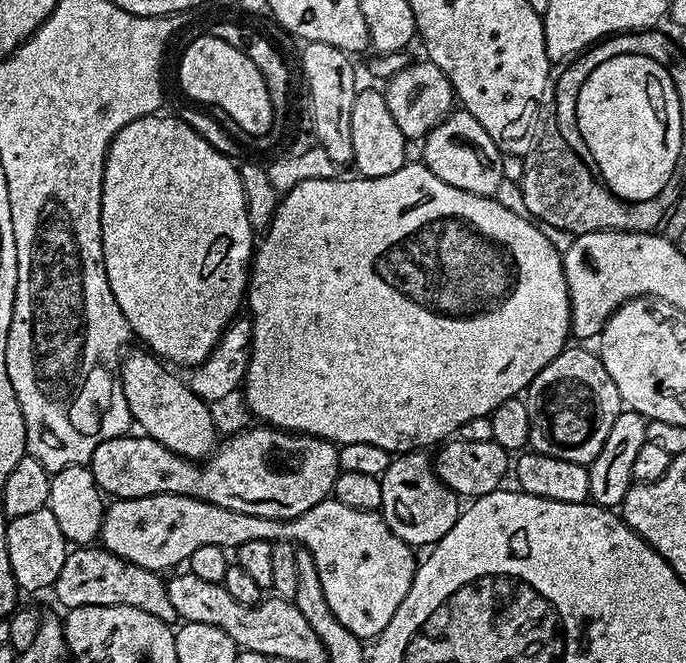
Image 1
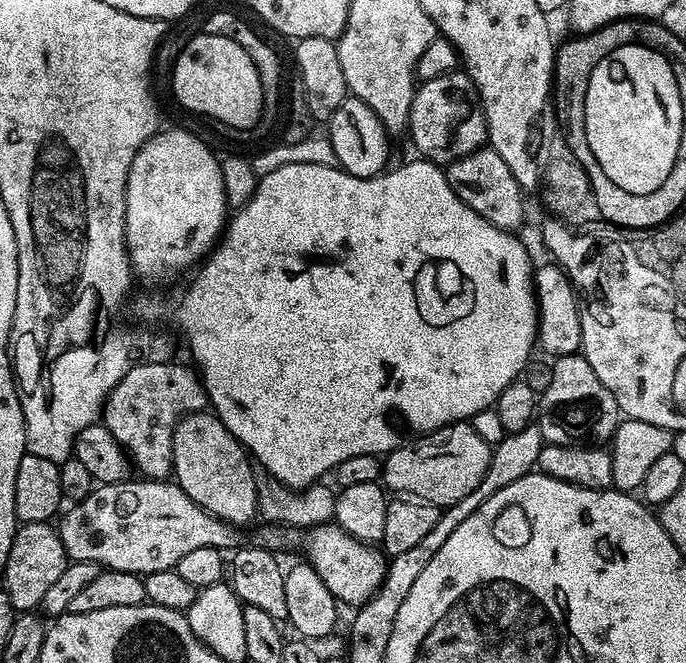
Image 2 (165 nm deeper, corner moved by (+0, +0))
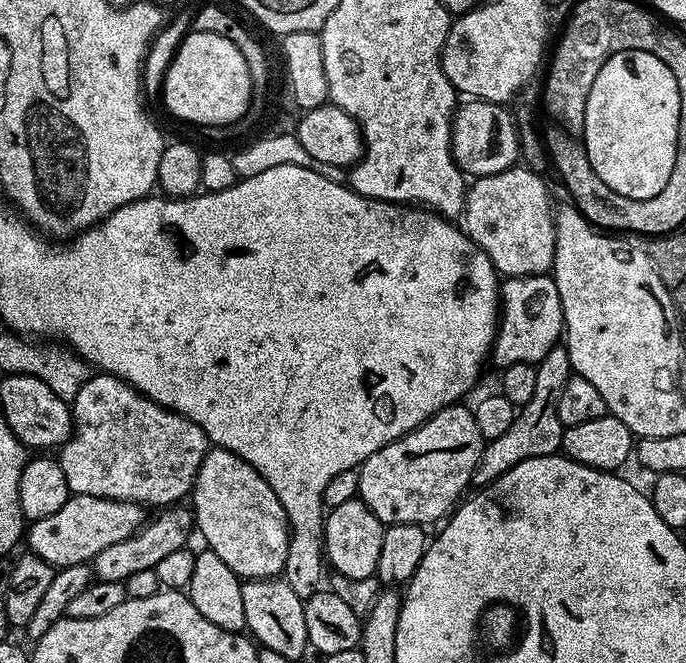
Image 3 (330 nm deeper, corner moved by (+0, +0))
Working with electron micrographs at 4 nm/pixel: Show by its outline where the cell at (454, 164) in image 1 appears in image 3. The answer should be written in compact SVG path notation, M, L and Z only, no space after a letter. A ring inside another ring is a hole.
M515 166L498 174L473 179L464 197L463 220L466 235L488 255L501 277L542 276L551 273L556 253L554 203L548 197L548 188L536 170L528 166Z

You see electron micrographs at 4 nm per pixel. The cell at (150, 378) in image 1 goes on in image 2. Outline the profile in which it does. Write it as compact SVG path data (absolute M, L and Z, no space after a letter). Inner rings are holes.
M211 411L192 412L176 424L172 435L172 470L175 483L195 504L227 524L243 526L258 516L256 472L244 445L226 430Z

